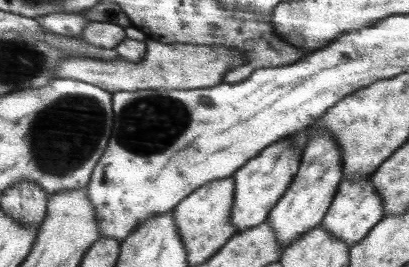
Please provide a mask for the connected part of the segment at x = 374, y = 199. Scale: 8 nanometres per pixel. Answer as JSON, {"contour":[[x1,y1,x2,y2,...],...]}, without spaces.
{"contour":[[370,178,343,180,322,223,333,235,341,237,351,246,355,245,369,235,372,228,384,218,382,202,383,197]]}

